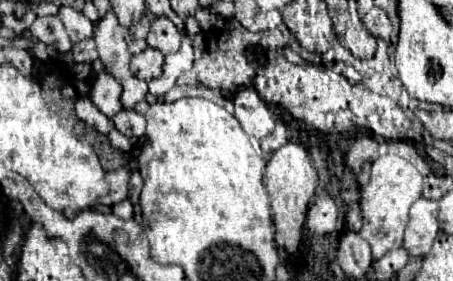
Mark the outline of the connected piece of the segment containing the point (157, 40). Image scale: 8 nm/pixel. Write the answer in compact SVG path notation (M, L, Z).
M158 16L156 20L152 20L150 24L150 34L146 38L148 46L158 50L160 54L172 54L180 48L180 32L174 26L172 20L168 20L166 16Z

